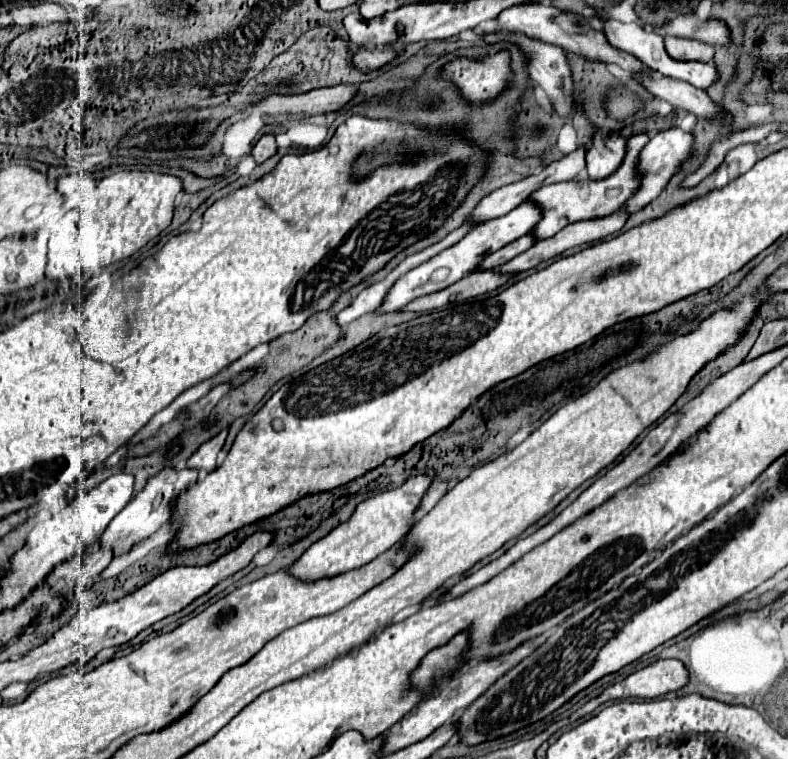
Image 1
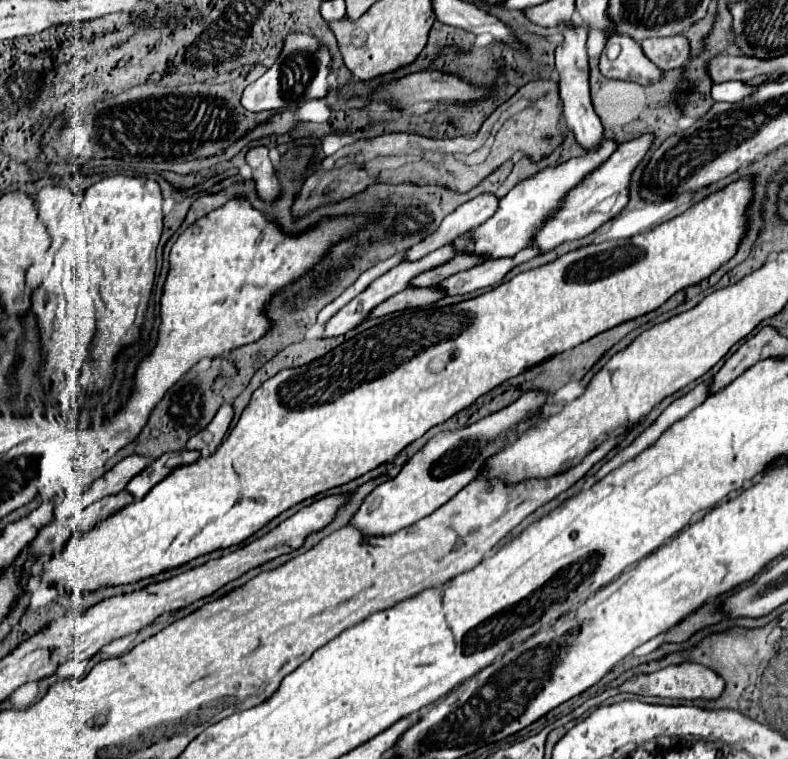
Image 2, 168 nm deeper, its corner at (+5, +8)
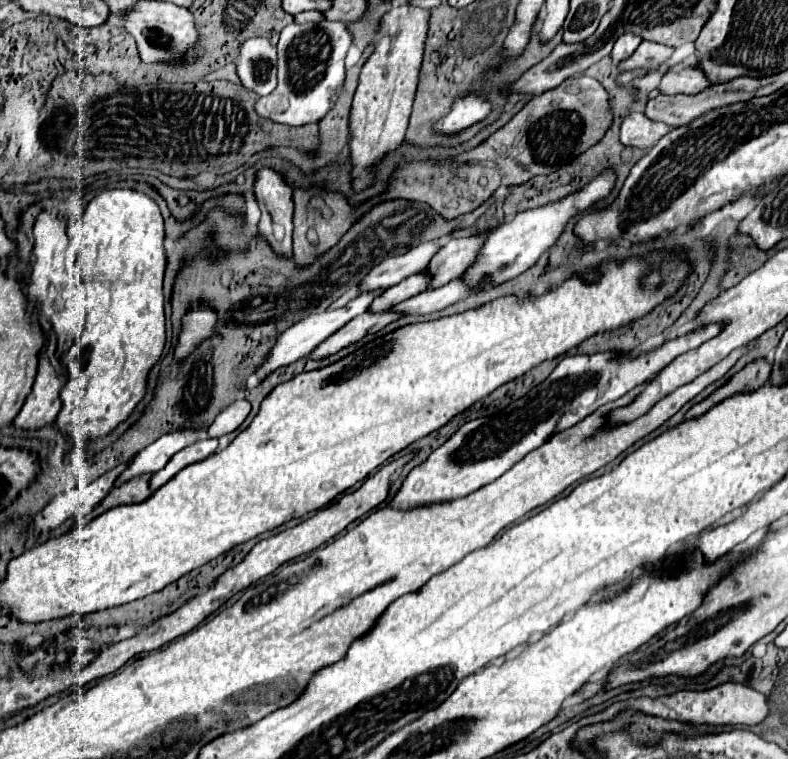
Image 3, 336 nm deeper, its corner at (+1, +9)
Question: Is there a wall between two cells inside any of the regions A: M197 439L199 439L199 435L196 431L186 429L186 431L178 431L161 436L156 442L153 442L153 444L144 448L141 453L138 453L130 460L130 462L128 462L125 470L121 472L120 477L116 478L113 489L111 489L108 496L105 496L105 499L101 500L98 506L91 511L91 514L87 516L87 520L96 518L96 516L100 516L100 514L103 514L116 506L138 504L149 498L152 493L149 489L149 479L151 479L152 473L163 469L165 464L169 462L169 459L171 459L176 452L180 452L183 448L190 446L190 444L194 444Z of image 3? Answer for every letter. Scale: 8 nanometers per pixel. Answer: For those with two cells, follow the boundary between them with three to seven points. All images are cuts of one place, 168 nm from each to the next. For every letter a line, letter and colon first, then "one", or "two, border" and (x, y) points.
A: two, border (151, 473), (146, 472), (136, 475), (114, 487)

